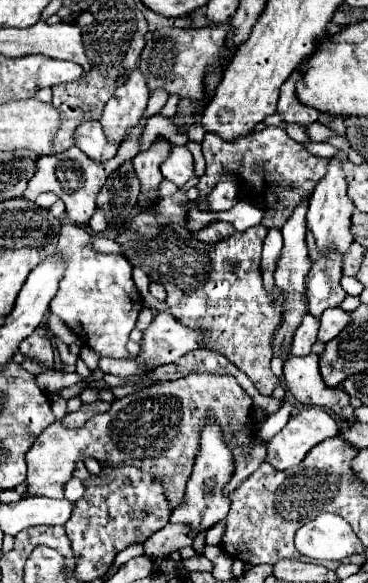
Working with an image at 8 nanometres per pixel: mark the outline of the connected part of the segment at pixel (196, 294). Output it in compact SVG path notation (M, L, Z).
M177 190L173 196L161 198L153 206L153 210L139 212L137 216L133 216L129 224L125 224L125 228L117 230L115 242L125 250L125 258L129 260L131 266L143 268L151 282L159 282L165 286L167 306L171 314L177 320L185 322L185 326L207 326L211 334L207 338L205 348L225 354L225 358L229 358L239 370L243 370L253 380L255 388L263 396L269 396L275 390L275 386L281 382L269 368L269 362L273 356L273 334L277 332L277 326L281 326L281 318L283 318L285 296L283 290L279 290L277 296L273 296L263 286L259 260L261 260L261 246L267 228L259 224L245 232L233 232L229 238L223 238L215 244L207 244L193 238L193 234L187 230L185 204L189 204L189 198L181 190Z

